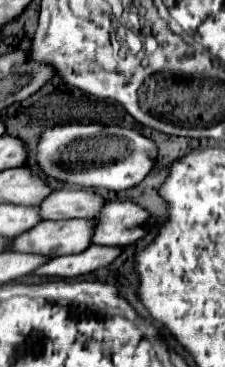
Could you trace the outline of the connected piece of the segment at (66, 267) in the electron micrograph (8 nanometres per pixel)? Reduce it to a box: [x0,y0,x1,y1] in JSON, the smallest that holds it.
[32,246,122,278]

